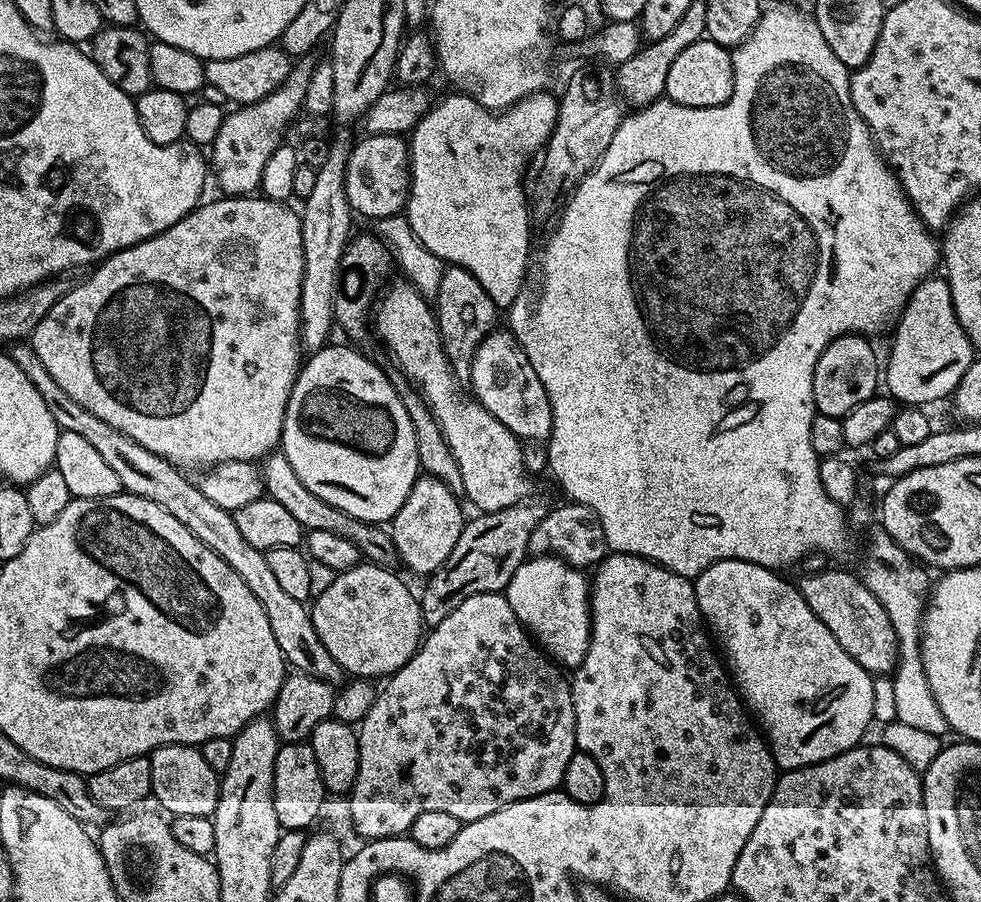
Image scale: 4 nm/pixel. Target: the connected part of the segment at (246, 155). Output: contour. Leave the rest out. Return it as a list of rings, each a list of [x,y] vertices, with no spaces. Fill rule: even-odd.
[[[308,58],[301,59],[286,82],[282,82],[278,90],[266,94],[266,98],[257,104],[237,107],[232,110],[236,112],[229,111],[225,115],[222,127],[210,146],[210,164],[224,196],[250,196],[261,187],[266,162],[285,139],[284,127],[295,118],[296,111],[299,113],[303,109],[306,86],[314,67],[313,61],[310,61]]]

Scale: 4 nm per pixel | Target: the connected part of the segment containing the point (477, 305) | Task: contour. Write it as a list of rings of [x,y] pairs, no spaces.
[[[455,266],[445,267],[438,294],[434,298],[436,323],[440,326],[440,341],[444,343],[444,353],[450,362],[456,379],[464,382],[472,375],[472,363],[478,346],[497,327],[496,303],[482,290],[482,282],[470,274],[470,270]]]

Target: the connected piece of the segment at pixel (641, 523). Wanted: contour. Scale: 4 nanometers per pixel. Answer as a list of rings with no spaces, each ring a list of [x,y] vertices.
[[[772,8],[772,9],[770,9],[770,10],[769,10],[769,12],[768,12],[768,9],[767,9],[767,11],[765,11],[765,12],[764,12],[764,13],[763,13],[763,15],[761,15],[761,18],[760,18],[760,21],[759,21],[759,22],[757,22],[757,24],[756,24],[756,25],[755,25],[755,26],[754,26],[754,30],[753,30],[753,31],[752,31],[752,32],[751,32],[751,33],[750,33],[750,34],[749,34],[749,36],[748,36],[748,37],[746,37],[746,39],[745,39],[745,40],[744,40],[744,41],[743,41],[743,42],[741,42],[741,44],[740,44],[740,45],[739,45],[739,46],[737,46],[737,48],[735,48],[735,49],[734,49],[734,51],[733,51],[733,52],[732,52],[732,65],[733,65],[733,66],[734,66],[734,90],[733,90],[733,91],[732,91],[732,96],[731,96],[731,97],[730,97],[730,98],[729,98],[729,100],[727,100],[727,102],[726,102],[726,103],[725,103],[725,104],[723,104],[723,105],[722,105],[722,106],[714,106],[714,107],[713,107],[713,108],[691,108],[691,107],[690,107],[690,106],[682,106],[682,105],[681,105],[681,104],[676,104],[676,103],[674,103],[674,101],[672,101],[672,100],[670,100],[670,99],[667,99],[667,98],[661,98],[661,99],[659,99],[659,100],[656,100],[656,101],[654,101],[654,103],[652,103],[652,104],[646,104],[646,105],[644,105],[644,107],[643,107],[643,108],[641,108],[641,109],[639,109],[639,110],[636,110],[636,111],[633,111],[633,112],[632,112],[632,113],[631,113],[631,114],[628,114],[628,115],[625,115],[625,118],[624,118],[624,120],[623,120],[623,122],[622,122],[622,123],[620,123],[620,125],[619,125],[619,126],[618,126],[618,130],[617,130],[617,131],[616,131],[616,133],[615,133],[615,134],[614,134],[614,142],[610,142],[610,146],[609,146],[609,147],[608,147],[608,149],[607,149],[607,150],[606,150],[606,154],[602,154],[602,158],[601,158],[601,159],[600,159],[600,161],[598,161],[598,163],[597,163],[597,164],[596,164],[596,166],[595,166],[595,168],[593,168],[593,170],[592,170],[592,173],[590,173],[590,175],[589,175],[589,176],[587,176],[587,178],[585,178],[585,180],[584,180],[584,181],[583,181],[583,182],[581,182],[581,184],[577,184],[577,186],[576,186],[576,188],[575,188],[575,190],[574,190],[574,191],[573,191],[573,192],[572,192],[572,195],[571,195],[571,196],[569,196],[569,197],[568,197],[568,199],[567,199],[567,201],[566,201],[566,203],[565,203],[565,205],[564,205],[564,207],[563,207],[563,209],[562,209],[562,211],[561,211],[561,212],[560,212],[560,213],[559,213],[559,216],[558,216],[558,219],[557,219],[557,220],[556,220],[556,221],[555,221],[555,223],[556,223],[556,222],[557,222],[557,224],[556,224],[556,229],[554,229],[554,230],[553,230],[553,232],[552,232],[552,237],[550,237],[550,238],[549,238],[549,240],[548,240],[548,241],[546,241],[546,242],[545,242],[545,244],[544,244],[544,257],[542,257],[542,258],[541,258],[541,260],[540,260],[540,268],[541,268],[541,270],[542,270],[542,271],[544,271],[544,285],[542,285],[542,286],[541,286],[541,288],[540,288],[540,297],[538,297],[538,298],[537,298],[537,300],[536,300],[536,316],[532,316],[532,317],[530,317],[530,318],[529,318],[529,320],[528,320],[528,321],[526,321],[526,322],[525,322],[525,324],[524,324],[524,332],[525,332],[525,334],[526,334],[526,335],[528,335],[528,336],[536,336],[536,352],[535,352],[535,351],[534,351],[534,363],[535,363],[535,365],[536,365],[536,373],[537,373],[537,374],[538,374],[538,378],[539,378],[539,379],[540,379],[540,381],[541,381],[541,382],[542,382],[542,386],[546,386],[546,394],[547,394],[547,395],[548,395],[548,397],[549,397],[549,398],[550,398],[550,410],[551,410],[551,411],[552,411],[552,432],[551,432],[551,434],[549,434],[549,436],[548,436],[548,438],[547,438],[547,441],[546,441],[546,447],[547,447],[547,449],[548,449],[548,466],[547,466],[547,471],[548,471],[548,472],[549,472],[549,473],[551,473],[551,472],[552,472],[552,476],[553,476],[553,478],[554,478],[554,479],[556,479],[556,480],[557,480],[557,482],[558,482],[558,483],[560,483],[560,488],[561,488],[561,490],[562,490],[562,491],[564,491],[564,492],[565,492],[565,494],[566,494],[566,495],[568,495],[568,496],[565,496],[565,497],[567,497],[567,499],[568,499],[568,500],[569,500],[569,501],[571,501],[571,503],[574,503],[574,504],[581,504],[581,505],[582,505],[582,506],[590,506],[590,510],[594,510],[594,514],[598,514],[598,522],[602,522],[602,531],[604,531],[604,532],[605,532],[605,534],[606,534],[606,542],[607,542],[607,543],[608,543],[608,547],[609,547],[609,549],[611,549],[611,551],[612,551],[612,552],[625,552],[625,553],[626,553],[626,554],[630,554],[630,555],[631,555],[631,556],[641,556],[641,558],[643,558],[643,560],[650,560],[650,561],[652,561],[652,563],[654,563],[654,564],[661,564],[661,566],[663,566],[663,567],[664,567],[664,568],[665,568],[665,569],[666,569],[666,570],[670,570],[670,571],[671,571],[671,572],[676,572],[676,573],[678,573],[678,575],[679,575],[679,576],[686,576],[686,577],[689,577],[689,578],[695,578],[695,577],[697,577],[697,576],[699,576],[699,575],[700,575],[700,572],[701,572],[701,571],[702,571],[702,570],[706,570],[706,569],[707,569],[707,568],[709,568],[709,566],[711,566],[711,565],[712,565],[712,564],[713,564],[713,563],[714,563],[714,562],[722,562],[722,561],[723,561],[723,560],[745,560],[745,561],[746,561],[746,562],[754,562],[754,563],[755,563],[755,564],[757,564],[757,565],[758,565],[758,566],[762,566],[762,567],[763,567],[763,568],[771,568],[771,569],[773,569],[773,570],[784,570],[784,567],[786,567],[786,566],[787,566],[787,564],[796,564],[796,563],[798,563],[798,562],[799,562],[799,560],[800,560],[800,559],[802,559],[802,558],[803,558],[803,556],[808,556],[808,555],[810,555],[810,554],[811,554],[811,552],[816,552],[816,551],[820,551],[820,552],[836,552],[836,551],[838,551],[838,550],[839,550],[839,548],[840,548],[840,547],[842,547],[842,546],[843,546],[843,544],[844,544],[844,543],[846,543],[846,542],[847,542],[847,540],[848,540],[848,528],[849,528],[849,529],[850,529],[850,520],[849,520],[849,517],[848,517],[848,516],[847,516],[847,515],[846,515],[846,512],[845,512],[845,509],[844,509],[844,508],[843,508],[843,507],[842,507],[842,505],[841,505],[841,504],[839,504],[839,503],[838,503],[838,502],[834,502],[834,498],[830,498],[830,497],[829,497],[829,496],[828,496],[828,495],[827,495],[827,494],[826,494],[826,490],[822,490],[822,478],[821,478],[821,477],[820,477],[820,462],[821,462],[821,457],[819,457],[819,456],[817,456],[817,455],[816,455],[816,451],[815,451],[815,450],[814,450],[814,446],[810,446],[810,422],[811,422],[811,421],[812,421],[812,420],[813,420],[813,419],[814,419],[814,417],[815,417],[815,416],[817,416],[817,415],[818,415],[818,413],[817,413],[817,411],[816,411],[816,403],[815,403],[815,402],[814,402],[814,366],[818,366],[818,358],[819,358],[819,357],[820,357],[820,355],[821,355],[821,354],[822,354],[822,350],[826,350],[826,346],[830,346],[830,342],[834,342],[834,341],[835,341],[835,340],[837,340],[837,338],[839,338],[839,337],[840,337],[840,336],[850,336],[850,335],[853,335],[853,334],[863,334],[863,335],[865,335],[865,336],[867,336],[867,337],[869,337],[869,338],[872,338],[872,337],[875,337],[875,335],[874,335],[874,334],[875,334],[875,332],[880,332],[880,331],[882,331],[882,330],[883,330],[883,328],[884,328],[884,327],[886,327],[886,326],[887,326],[887,324],[888,324],[888,323],[889,323],[889,324],[888,324],[888,327],[889,327],[889,325],[891,325],[891,324],[892,324],[892,323],[893,323],[893,321],[895,321],[895,320],[896,320],[896,319],[897,319],[897,317],[899,317],[899,315],[900,315],[900,313],[901,313],[901,312],[903,312],[903,311],[904,311],[904,305],[905,305],[905,304],[907,304],[907,302],[908,302],[908,300],[909,300],[909,298],[911,298],[911,296],[912,296],[912,291],[914,291],[914,290],[915,290],[915,288],[916,288],[916,287],[917,287],[917,286],[919,286],[919,284],[920,284],[920,282],[921,282],[921,281],[922,281],[922,280],[927,280],[927,279],[929,279],[929,277],[931,277],[931,276],[932,276],[932,275],[933,275],[933,273],[935,273],[935,272],[932,272],[932,271],[934,271],[934,270],[935,270],[935,268],[936,268],[936,264],[937,264],[937,268],[938,268],[938,261],[939,261],[939,260],[940,260],[940,259],[941,259],[941,256],[942,256],[942,252],[941,252],[941,249],[940,249],[940,248],[939,248],[939,247],[938,247],[938,240],[937,240],[937,237],[936,237],[936,240],[935,240],[935,238],[934,238],[934,237],[932,237],[932,236],[935,236],[935,235],[933,235],[933,233],[932,233],[932,232],[931,232],[931,231],[930,231],[930,229],[929,229],[929,228],[927,228],[927,227],[926,227],[926,226],[925,226],[925,225],[924,225],[924,224],[923,224],[923,223],[922,223],[922,222],[921,222],[921,220],[920,220],[920,216],[919,216],[919,215],[918,215],[918,214],[917,214],[917,213],[916,213],[916,212],[913,212],[913,211],[912,211],[912,203],[911,203],[911,202],[910,202],[910,201],[908,201],[908,199],[907,199],[907,198],[906,198],[906,194],[905,194],[905,193],[904,193],[904,191],[903,191],[903,190],[902,190],[902,186],[901,186],[901,185],[900,185],[900,183],[899,183],[899,182],[898,182],[898,178],[897,178],[897,177],[896,177],[896,176],[895,176],[895,175],[894,175],[894,173],[892,173],[892,170],[891,170],[891,168],[889,168],[889,166],[888,166],[888,164],[887,164],[887,162],[886,162],[886,161],[884,161],[884,158],[883,158],[883,156],[881,156],[881,154],[880,154],[880,151],[878,151],[878,149],[876,149],[876,141],[875,141],[875,140],[873,140],[873,139],[872,139],[872,135],[871,135],[871,134],[870,134],[870,130],[869,130],[869,129],[868,129],[868,127],[867,127],[867,126],[866,126],[866,122],[865,122],[865,121],[864,121],[864,120],[863,120],[863,118],[862,118],[862,117],[861,117],[861,116],[860,116],[860,115],[859,115],[859,114],[858,114],[858,110],[857,110],[857,109],[856,109],[856,107],[855,107],[855,106],[854,106],[854,102],[853,102],[853,101],[852,101],[852,95],[851,95],[851,94],[850,94],[850,70],[849,70],[849,69],[848,69],[848,67],[847,67],[847,66],[846,66],[846,65],[844,65],[844,64],[843,64],[843,63],[842,63],[842,62],[838,62],[838,58],[834,58],[834,50],[830,50],[830,46],[826,46],[826,38],[822,38],[822,30],[818,30],[818,22],[817,22],[817,21],[816,21],[816,19],[815,19],[815,18],[813,18],[813,17],[812,17],[812,16],[811,16],[811,15],[809,15],[809,13],[808,13],[808,16],[807,16],[807,14],[806,14],[806,13],[804,13],[804,12],[799,12],[799,10],[798,10],[798,9],[796,9],[796,8]]]

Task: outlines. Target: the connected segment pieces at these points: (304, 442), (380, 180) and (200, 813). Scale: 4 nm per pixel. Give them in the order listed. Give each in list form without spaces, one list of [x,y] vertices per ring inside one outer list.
[[[329,343],[311,353],[296,374],[296,381],[286,406],[279,447],[290,462],[294,474],[322,502],[350,514],[355,520],[383,525],[398,514],[406,494],[421,475],[414,426],[406,406],[396,393],[389,373],[384,373],[372,360],[344,344]]]
[[[390,133],[365,135],[351,145],[346,166],[346,198],[357,217],[372,216],[373,221],[405,211],[410,183],[410,148],[403,135]]]
[[[163,744],[150,754],[150,771],[154,773],[152,796],[161,804],[159,807],[165,813],[172,816],[190,814],[193,818],[215,816],[220,793],[220,776],[210,770],[199,747],[191,744]]]

